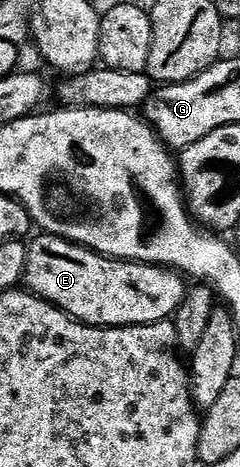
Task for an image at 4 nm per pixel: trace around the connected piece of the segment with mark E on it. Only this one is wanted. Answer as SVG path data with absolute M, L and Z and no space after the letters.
M42 233L39 236L35 243L29 244L25 290L40 296L41 299L47 299L80 323L94 327L145 327L147 323L160 323L174 317L186 300L187 280L177 270L128 259L109 259L106 255L62 239L58 235Z

